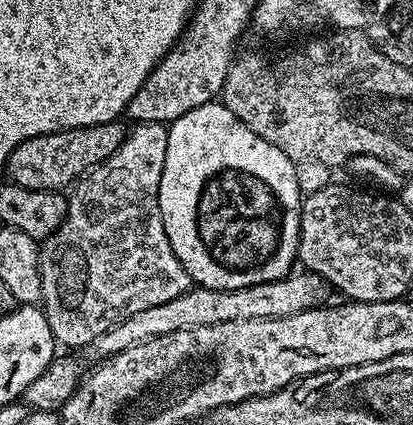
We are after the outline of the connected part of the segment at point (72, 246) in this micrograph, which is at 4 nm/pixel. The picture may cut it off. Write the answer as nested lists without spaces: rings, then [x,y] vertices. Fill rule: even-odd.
[[[140,122],[126,131],[122,144],[99,166],[87,171],[78,182],[70,187],[67,198],[67,215],[65,220],[48,238],[42,239],[39,248],[39,288],[41,291],[41,309],[49,320],[49,328],[53,332],[56,343],[63,346],[79,346],[86,348],[89,343],[101,336],[109,328],[113,328],[121,320],[133,316],[133,312],[142,312],[144,308],[154,308],[156,304],[165,304],[165,300],[173,300],[173,296],[181,296],[192,285],[191,277],[177,260],[173,248],[169,244],[169,236],[165,232],[165,224],[161,220],[161,204],[159,203],[159,185],[161,172],[165,168],[165,148],[167,147],[167,126],[161,122]]]

